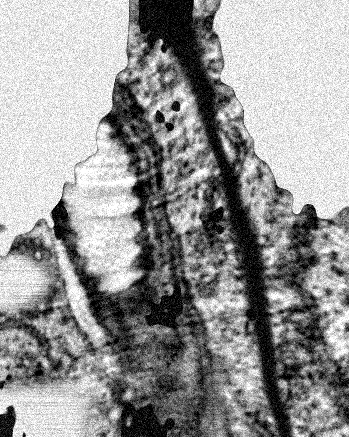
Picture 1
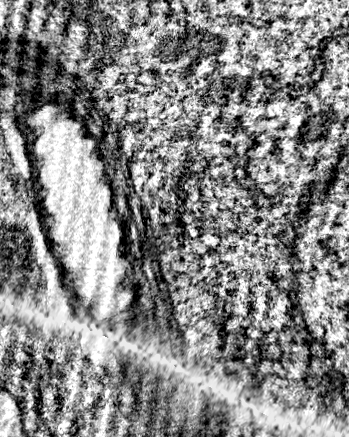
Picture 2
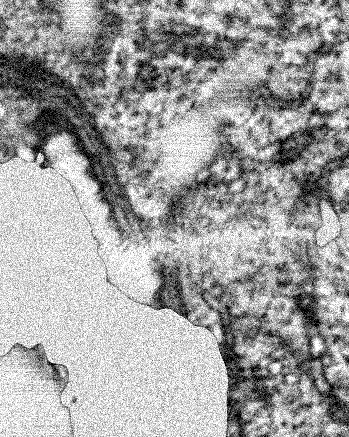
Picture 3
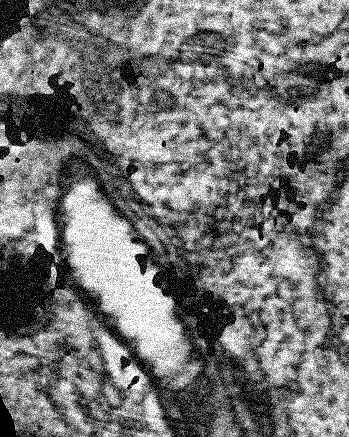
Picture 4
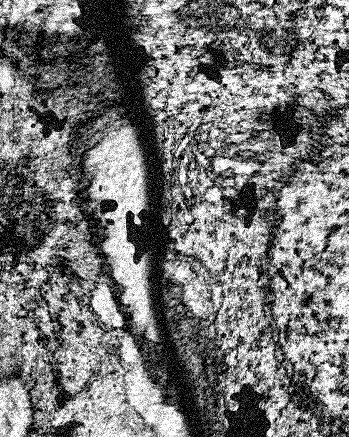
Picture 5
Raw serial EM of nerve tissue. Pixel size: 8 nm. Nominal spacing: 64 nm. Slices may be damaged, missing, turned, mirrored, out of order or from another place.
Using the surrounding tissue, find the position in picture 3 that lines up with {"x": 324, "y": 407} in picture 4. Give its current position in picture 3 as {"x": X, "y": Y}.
{"x": 283, "y": 420}

